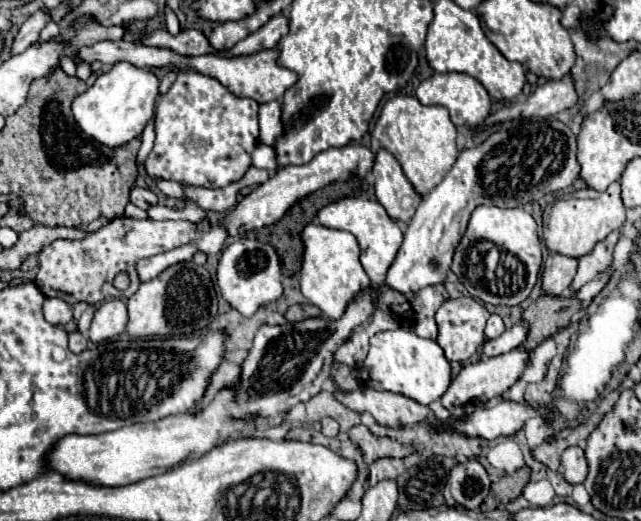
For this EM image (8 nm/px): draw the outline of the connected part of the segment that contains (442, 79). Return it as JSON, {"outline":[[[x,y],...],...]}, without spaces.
{"outline":[[[448,72],[448,74],[434,74],[428,80],[424,80],[416,88],[416,98],[428,106],[428,104],[440,104],[450,110],[452,122],[456,126],[476,126],[490,114],[490,96],[486,88],[472,76],[460,74],[460,72]]]}

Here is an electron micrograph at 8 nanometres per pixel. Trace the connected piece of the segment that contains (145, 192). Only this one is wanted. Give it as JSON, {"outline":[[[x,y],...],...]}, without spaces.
{"outline":[[[132,188],[132,192],[130,192],[130,202],[136,204],[138,208],[142,208],[142,210],[148,210],[150,206],[154,206],[154,204],[158,202],[158,198],[156,198],[156,194],[154,194],[152,190],[148,190],[148,188]]]}

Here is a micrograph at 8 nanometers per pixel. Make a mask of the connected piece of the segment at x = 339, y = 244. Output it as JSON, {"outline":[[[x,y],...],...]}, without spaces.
{"outline":[[[308,224],[302,232],[304,262],[300,270],[300,288],[310,304],[318,306],[330,320],[340,320],[346,306],[364,290],[372,290],[372,282],[360,264],[360,244],[350,232],[340,232],[316,224]]]}

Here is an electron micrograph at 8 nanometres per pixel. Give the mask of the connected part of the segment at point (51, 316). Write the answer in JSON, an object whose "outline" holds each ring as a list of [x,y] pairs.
{"outline":[[[46,298],[44,316],[50,324],[68,324],[72,320],[72,306],[60,298]]]}

